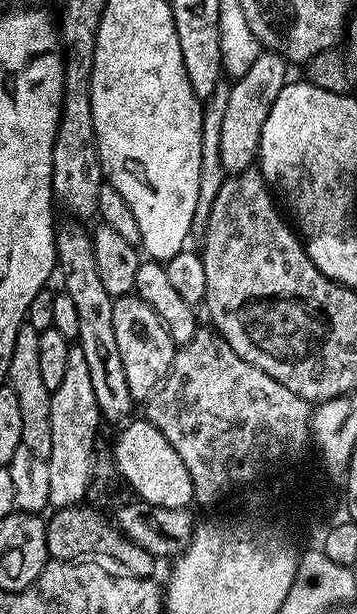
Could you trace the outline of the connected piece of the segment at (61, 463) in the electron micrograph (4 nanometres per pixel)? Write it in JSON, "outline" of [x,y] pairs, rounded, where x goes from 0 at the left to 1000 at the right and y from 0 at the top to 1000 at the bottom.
{"outline":[[[218,562],[202,564],[193,575],[193,590],[182,599],[182,616],[174,617],[171,627],[160,627],[160,634],[143,640],[143,691],[148,692],[148,731],[143,743],[129,748],[137,757],[137,821],[146,827],[162,829],[171,826],[207,826],[230,821],[244,809],[244,792],[249,790],[249,777],[255,775],[255,744],[266,738],[266,717],[277,689],[283,691],[283,678],[277,674],[277,661],[272,660],[272,647],[261,647],[261,625],[249,614],[249,599],[238,594],[238,575],[227,575]]]}

